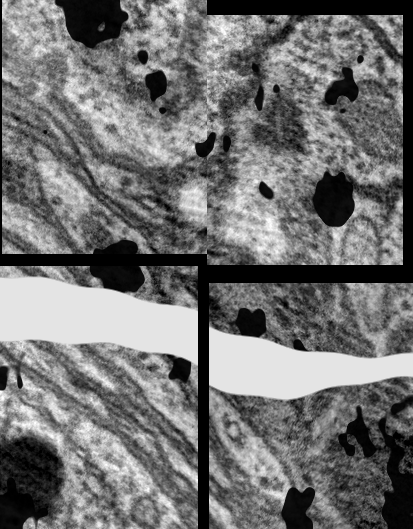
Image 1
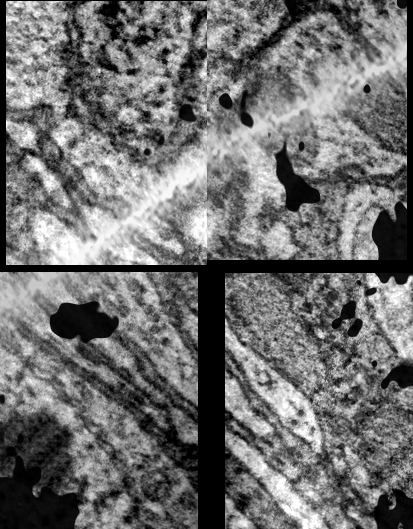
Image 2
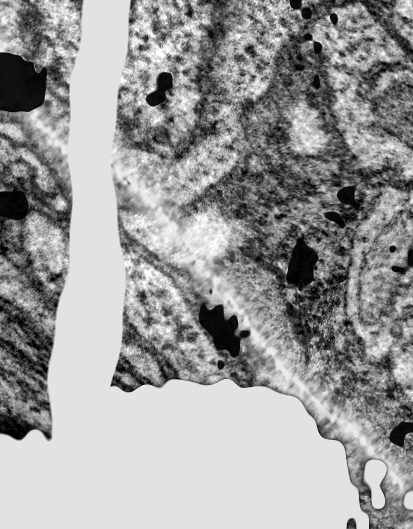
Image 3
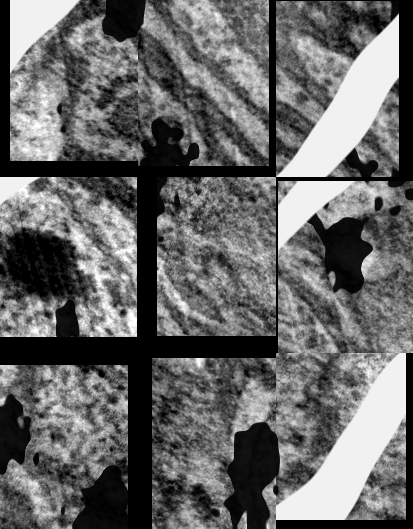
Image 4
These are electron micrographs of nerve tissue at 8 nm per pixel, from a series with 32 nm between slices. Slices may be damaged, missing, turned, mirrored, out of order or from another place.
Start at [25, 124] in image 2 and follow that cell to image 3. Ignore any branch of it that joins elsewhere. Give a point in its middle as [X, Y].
[14, 131]

